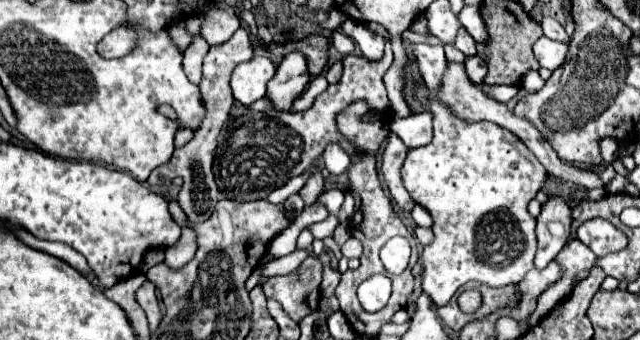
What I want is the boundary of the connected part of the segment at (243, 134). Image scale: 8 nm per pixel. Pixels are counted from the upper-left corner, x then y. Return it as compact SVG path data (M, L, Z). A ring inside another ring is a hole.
M385 38L385 58L381 62L369 62L359 56L343 58L343 76L337 84L331 84L315 104L305 112L293 110L265 110L255 114L243 114L235 118L221 134L219 146L215 150L213 174L219 190L229 200L251 202L267 198L275 188L281 188L289 178L303 174L331 142L339 144L353 160L361 158L359 146L345 140L337 130L337 114L353 102L367 102L369 112L365 114L367 122L385 122L389 112L389 96L383 82L383 74L393 62L391 44Z

